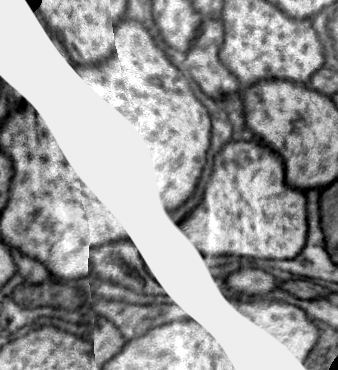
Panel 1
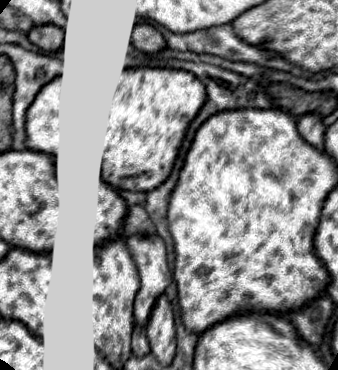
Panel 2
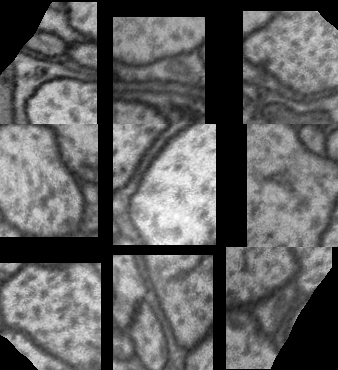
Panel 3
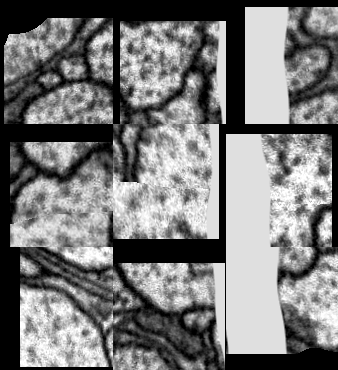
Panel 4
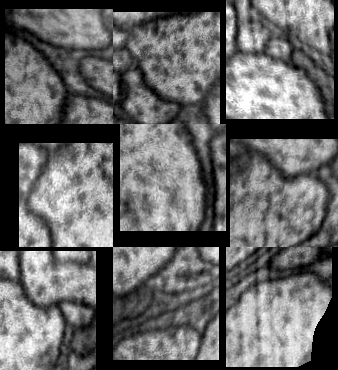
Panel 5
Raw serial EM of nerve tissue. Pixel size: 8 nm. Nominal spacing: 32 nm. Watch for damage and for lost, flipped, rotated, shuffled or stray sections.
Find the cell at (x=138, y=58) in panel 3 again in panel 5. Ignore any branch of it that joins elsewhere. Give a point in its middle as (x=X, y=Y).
(x=277, y=327)

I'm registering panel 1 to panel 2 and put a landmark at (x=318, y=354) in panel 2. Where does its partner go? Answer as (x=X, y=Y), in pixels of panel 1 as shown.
(x=52, y=31)

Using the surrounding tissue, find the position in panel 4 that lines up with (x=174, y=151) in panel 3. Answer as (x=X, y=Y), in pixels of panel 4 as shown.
(x=121, y=218)

